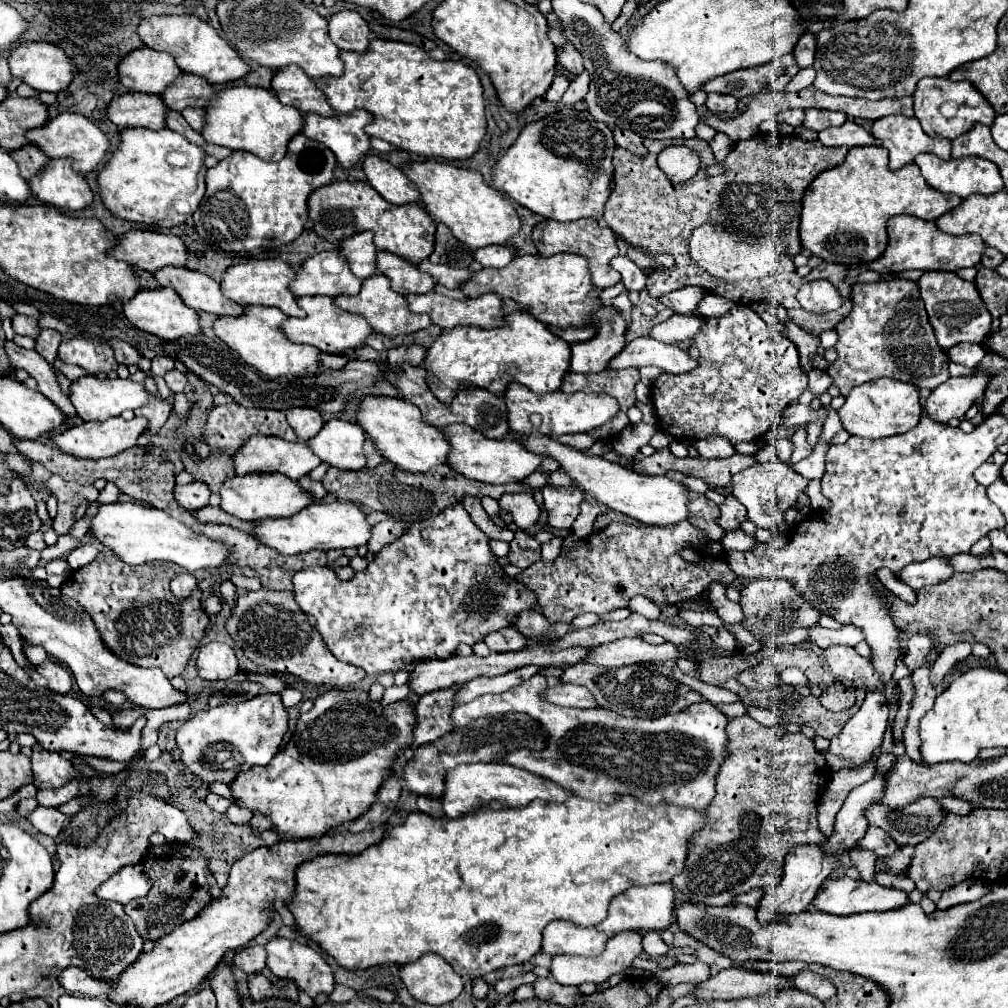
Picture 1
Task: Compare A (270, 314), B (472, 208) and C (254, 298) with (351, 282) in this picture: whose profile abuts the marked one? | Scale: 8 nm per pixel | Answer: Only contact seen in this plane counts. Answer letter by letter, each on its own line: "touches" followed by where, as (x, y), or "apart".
A: apart
B: apart
C: touches (290, 283)

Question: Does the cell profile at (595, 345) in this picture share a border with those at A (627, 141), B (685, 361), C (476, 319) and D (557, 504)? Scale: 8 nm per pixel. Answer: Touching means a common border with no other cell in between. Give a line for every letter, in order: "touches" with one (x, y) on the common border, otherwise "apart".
A: apart
B: touches (616, 354)
C: apart
D: apart

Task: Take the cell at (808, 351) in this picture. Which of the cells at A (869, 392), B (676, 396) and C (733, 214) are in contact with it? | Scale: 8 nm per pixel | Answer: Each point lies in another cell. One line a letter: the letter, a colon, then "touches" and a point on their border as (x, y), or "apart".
A: apart
B: touches (797, 351)
C: touches (797, 324)

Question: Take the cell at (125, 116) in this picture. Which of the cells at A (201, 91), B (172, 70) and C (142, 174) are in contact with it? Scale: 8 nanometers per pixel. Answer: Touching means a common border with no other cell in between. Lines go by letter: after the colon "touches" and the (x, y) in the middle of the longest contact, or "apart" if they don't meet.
A: touches (163, 102)
B: touches (144, 92)
C: touches (143, 127)

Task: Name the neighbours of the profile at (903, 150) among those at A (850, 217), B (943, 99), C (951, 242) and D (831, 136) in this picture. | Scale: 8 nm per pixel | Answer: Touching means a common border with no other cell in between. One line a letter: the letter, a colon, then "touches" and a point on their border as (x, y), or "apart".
A: touches (887, 160)
B: touches (929, 134)
C: apart
D: touches (875, 138)

